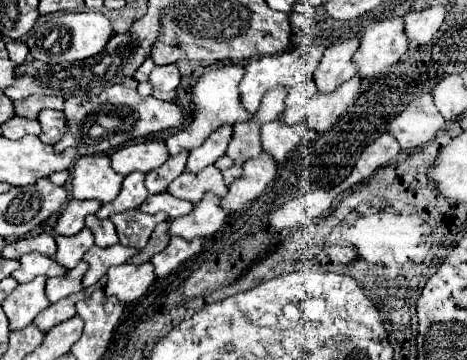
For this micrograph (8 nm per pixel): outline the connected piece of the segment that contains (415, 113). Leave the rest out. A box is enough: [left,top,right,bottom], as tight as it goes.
[389,94,445,148]

